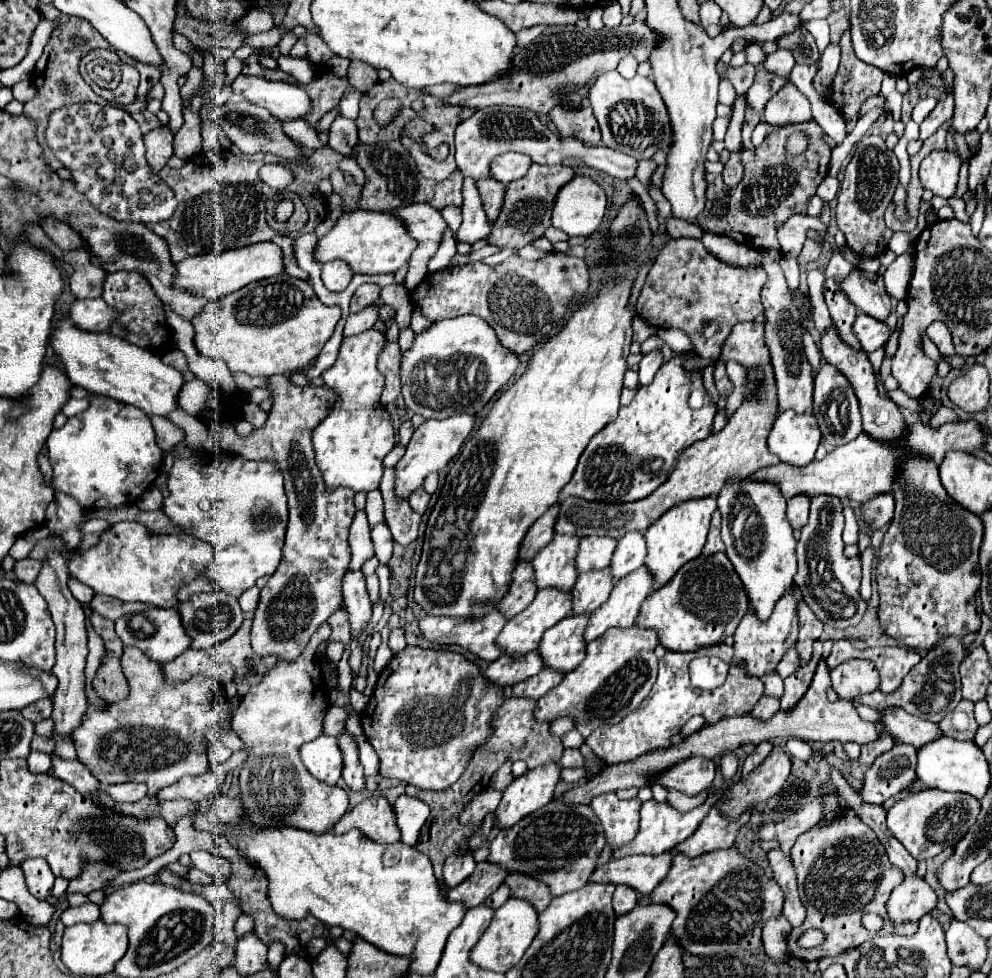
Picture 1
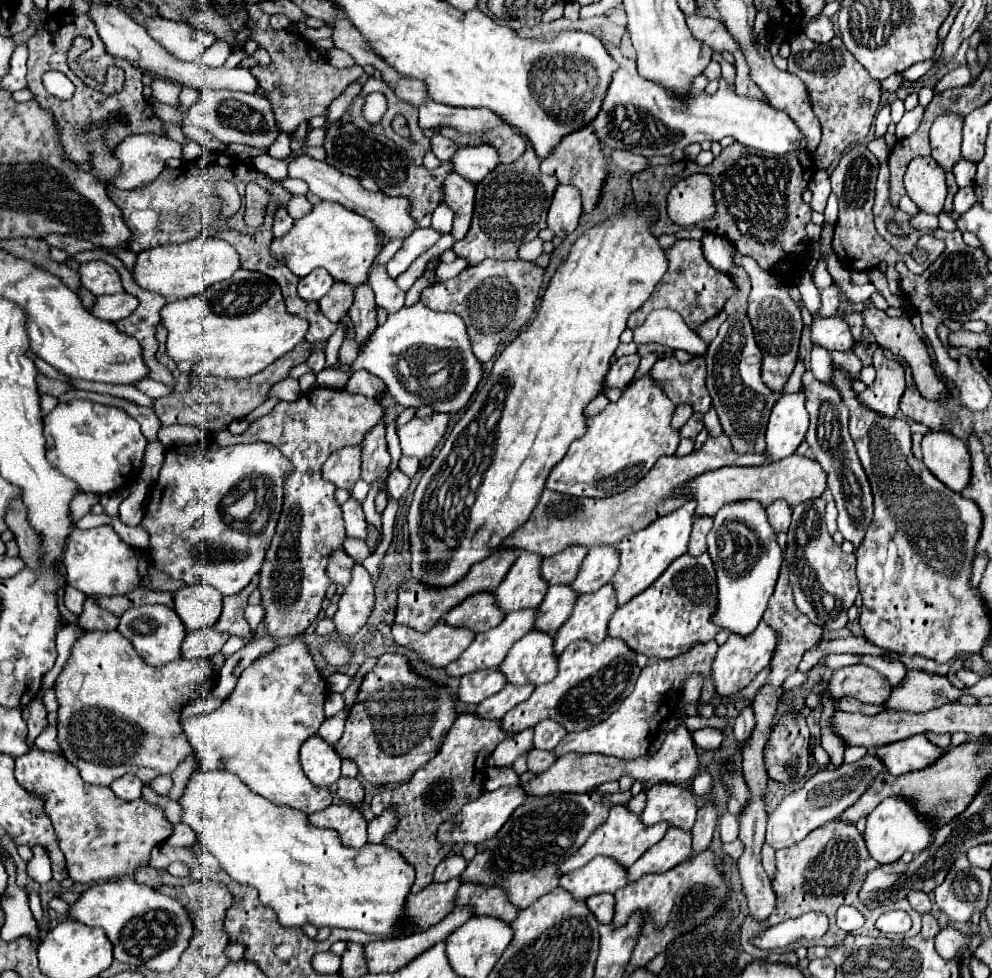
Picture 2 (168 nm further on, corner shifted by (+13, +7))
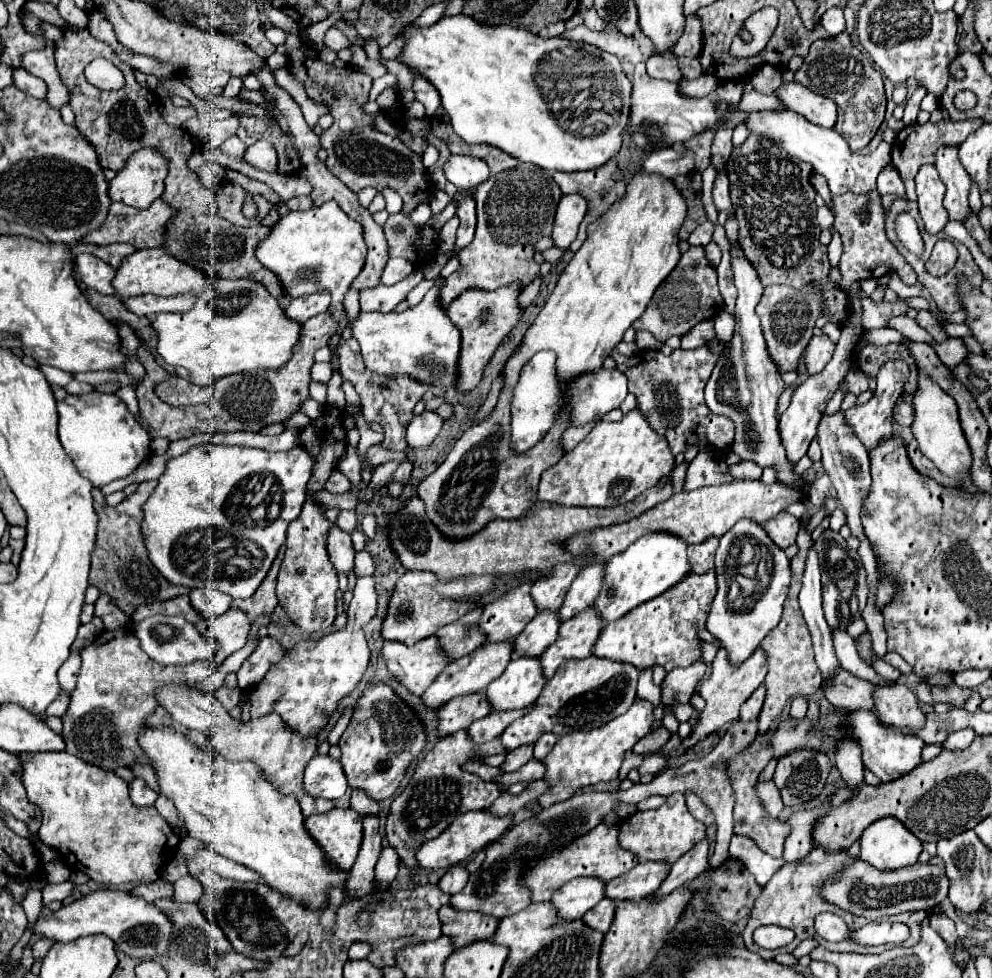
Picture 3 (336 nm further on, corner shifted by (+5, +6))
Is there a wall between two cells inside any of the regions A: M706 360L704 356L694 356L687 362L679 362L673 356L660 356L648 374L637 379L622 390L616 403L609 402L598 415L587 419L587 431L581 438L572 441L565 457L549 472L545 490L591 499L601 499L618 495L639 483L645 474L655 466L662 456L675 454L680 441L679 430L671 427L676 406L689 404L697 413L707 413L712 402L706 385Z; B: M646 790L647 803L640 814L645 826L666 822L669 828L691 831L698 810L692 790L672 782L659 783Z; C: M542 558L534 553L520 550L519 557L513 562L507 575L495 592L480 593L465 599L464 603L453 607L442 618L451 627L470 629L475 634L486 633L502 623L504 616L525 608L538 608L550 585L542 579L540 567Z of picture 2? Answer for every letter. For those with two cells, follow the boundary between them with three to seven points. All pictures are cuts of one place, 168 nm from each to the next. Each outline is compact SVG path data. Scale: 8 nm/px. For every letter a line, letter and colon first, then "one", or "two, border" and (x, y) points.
A: two, border (649, 373), (650, 378), (676, 405)
B: one
C: two, border (492, 592), (494, 603), (503, 616)

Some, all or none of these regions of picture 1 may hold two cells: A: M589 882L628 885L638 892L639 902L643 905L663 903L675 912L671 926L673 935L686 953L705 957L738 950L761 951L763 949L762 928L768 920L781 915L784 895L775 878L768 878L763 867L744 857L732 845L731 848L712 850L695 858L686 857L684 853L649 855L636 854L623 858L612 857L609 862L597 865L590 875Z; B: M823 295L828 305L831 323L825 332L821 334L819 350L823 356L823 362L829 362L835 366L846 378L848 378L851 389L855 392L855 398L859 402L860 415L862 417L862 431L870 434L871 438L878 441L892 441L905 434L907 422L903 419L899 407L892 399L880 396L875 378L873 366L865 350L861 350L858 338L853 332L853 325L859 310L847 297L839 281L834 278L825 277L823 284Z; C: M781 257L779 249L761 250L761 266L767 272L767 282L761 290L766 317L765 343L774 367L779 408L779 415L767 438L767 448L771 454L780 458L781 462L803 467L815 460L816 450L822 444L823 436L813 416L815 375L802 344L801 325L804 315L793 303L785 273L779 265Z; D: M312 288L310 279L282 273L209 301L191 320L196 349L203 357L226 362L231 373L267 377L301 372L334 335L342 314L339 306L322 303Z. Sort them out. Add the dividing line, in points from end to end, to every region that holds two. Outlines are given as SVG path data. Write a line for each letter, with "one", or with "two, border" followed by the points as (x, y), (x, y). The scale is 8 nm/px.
A: two, border (673, 855), (670, 859), (670, 867), (666, 875), (648, 894), (640, 896)
B: two, border (833, 320), (838, 336), (847, 344), (859, 348)
C: two, border (779, 413), (785, 409), (792, 409), (797, 413), (812, 413)
D: one

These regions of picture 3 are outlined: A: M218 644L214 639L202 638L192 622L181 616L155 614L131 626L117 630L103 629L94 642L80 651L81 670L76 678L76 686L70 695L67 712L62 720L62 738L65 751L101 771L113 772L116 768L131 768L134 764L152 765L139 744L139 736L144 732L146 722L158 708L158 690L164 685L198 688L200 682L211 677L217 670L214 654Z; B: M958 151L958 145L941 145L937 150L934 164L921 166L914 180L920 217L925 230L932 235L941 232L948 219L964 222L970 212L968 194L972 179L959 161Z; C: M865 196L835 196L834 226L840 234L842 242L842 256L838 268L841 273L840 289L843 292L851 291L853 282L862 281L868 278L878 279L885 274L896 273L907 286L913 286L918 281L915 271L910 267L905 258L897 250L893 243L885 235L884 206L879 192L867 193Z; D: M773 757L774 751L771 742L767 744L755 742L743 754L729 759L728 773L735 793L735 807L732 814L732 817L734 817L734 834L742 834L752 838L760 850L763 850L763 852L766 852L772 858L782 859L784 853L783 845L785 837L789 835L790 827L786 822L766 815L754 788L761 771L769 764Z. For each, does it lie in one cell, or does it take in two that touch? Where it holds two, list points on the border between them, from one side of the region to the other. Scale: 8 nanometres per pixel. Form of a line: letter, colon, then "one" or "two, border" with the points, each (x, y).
A: two, border (131, 626), (130, 630), (140, 647), (151, 659), (162, 665), (213, 659)
B: two, border (934, 164), (938, 176), (945, 187), (942, 205), (947, 212), (948, 218)
C: one
D: one

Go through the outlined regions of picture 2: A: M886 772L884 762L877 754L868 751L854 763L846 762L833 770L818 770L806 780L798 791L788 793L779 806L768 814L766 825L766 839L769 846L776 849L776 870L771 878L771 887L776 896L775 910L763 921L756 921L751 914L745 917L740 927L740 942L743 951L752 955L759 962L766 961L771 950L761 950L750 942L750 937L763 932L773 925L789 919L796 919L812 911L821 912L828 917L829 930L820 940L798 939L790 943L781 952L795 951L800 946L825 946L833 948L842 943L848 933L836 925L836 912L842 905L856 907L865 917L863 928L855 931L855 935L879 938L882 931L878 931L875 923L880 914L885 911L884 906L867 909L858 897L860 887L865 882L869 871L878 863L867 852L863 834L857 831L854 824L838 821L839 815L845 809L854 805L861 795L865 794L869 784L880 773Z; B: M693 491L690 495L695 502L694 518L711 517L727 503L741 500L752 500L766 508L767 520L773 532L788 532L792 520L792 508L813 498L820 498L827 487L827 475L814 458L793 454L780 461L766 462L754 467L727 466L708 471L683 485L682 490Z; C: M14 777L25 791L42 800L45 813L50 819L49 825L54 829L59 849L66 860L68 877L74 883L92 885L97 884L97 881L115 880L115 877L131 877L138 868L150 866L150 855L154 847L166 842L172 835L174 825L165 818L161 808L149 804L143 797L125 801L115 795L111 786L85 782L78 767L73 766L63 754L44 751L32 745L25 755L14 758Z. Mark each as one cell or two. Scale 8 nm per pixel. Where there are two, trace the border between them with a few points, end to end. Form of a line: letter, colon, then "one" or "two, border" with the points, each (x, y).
A: two, border (837, 820), (829, 820), (811, 830), (801, 840), (791, 846), (776, 850)
B: two, border (766, 508), (778, 499), (784, 500), (791, 508)
C: one

